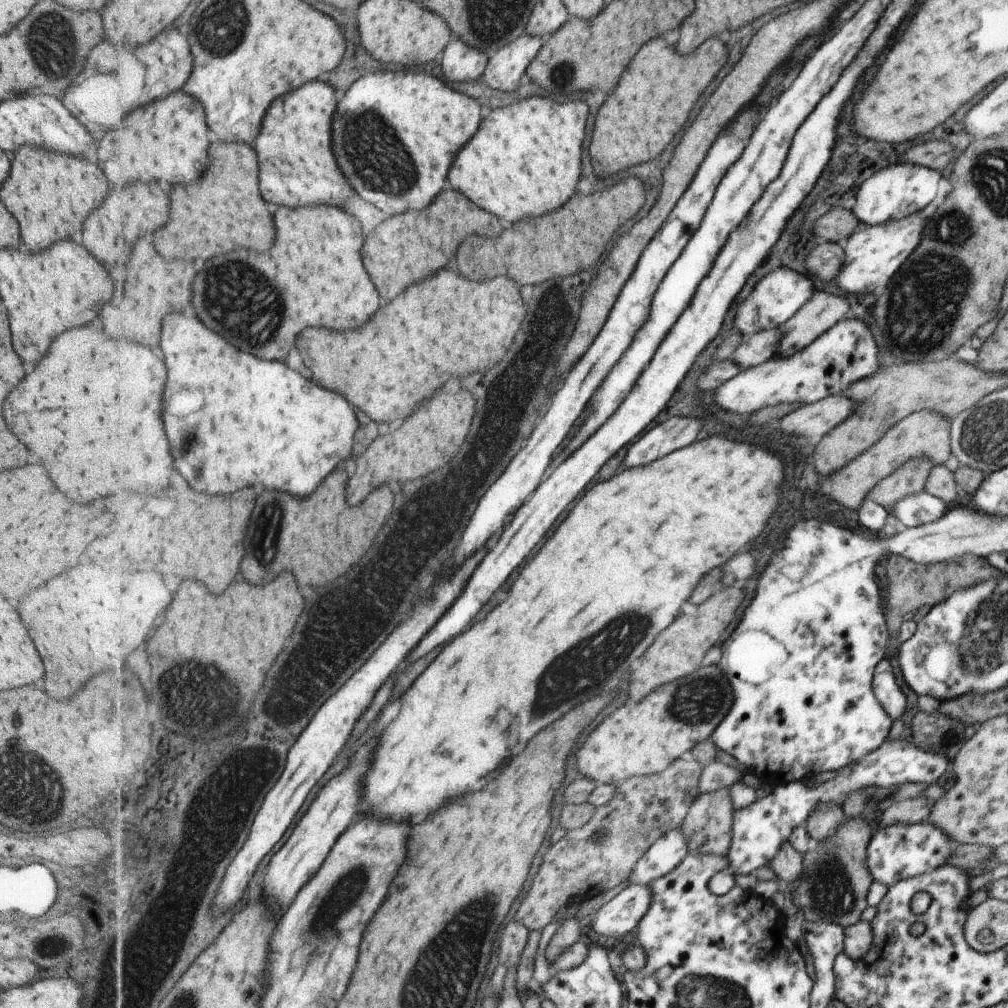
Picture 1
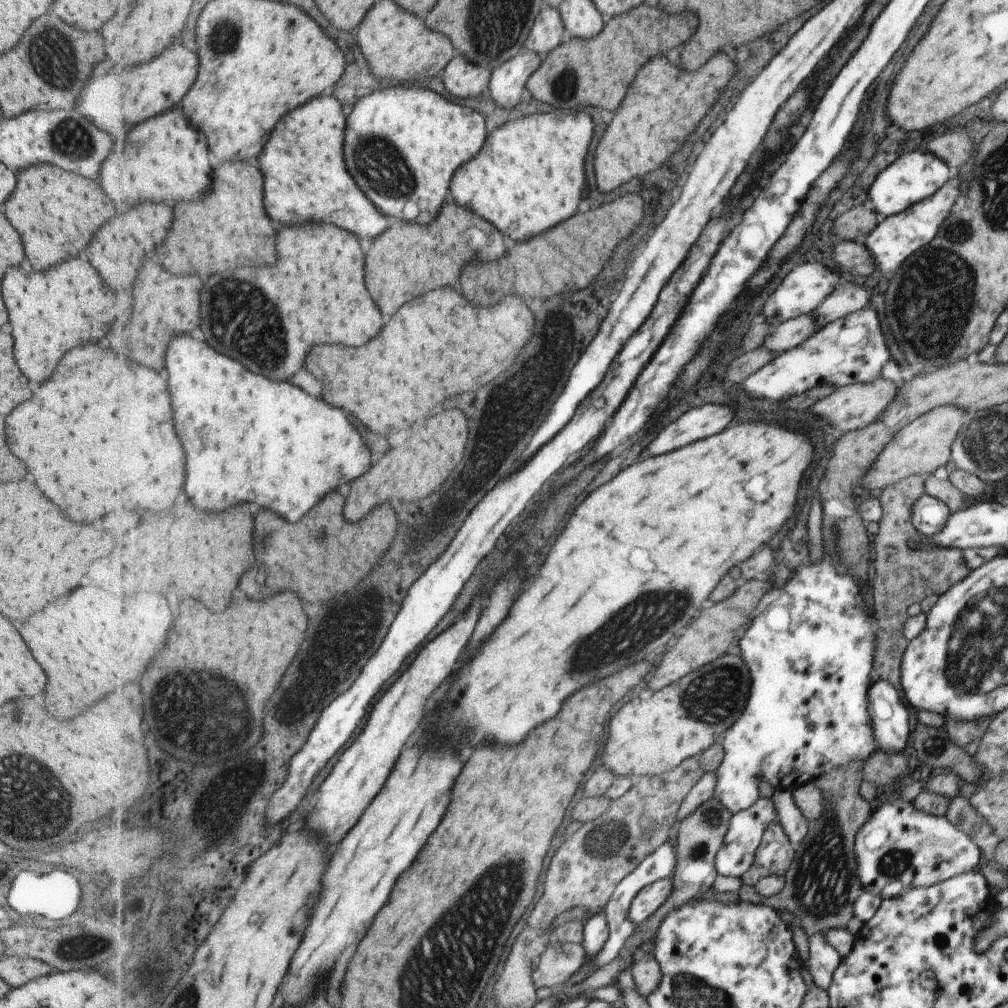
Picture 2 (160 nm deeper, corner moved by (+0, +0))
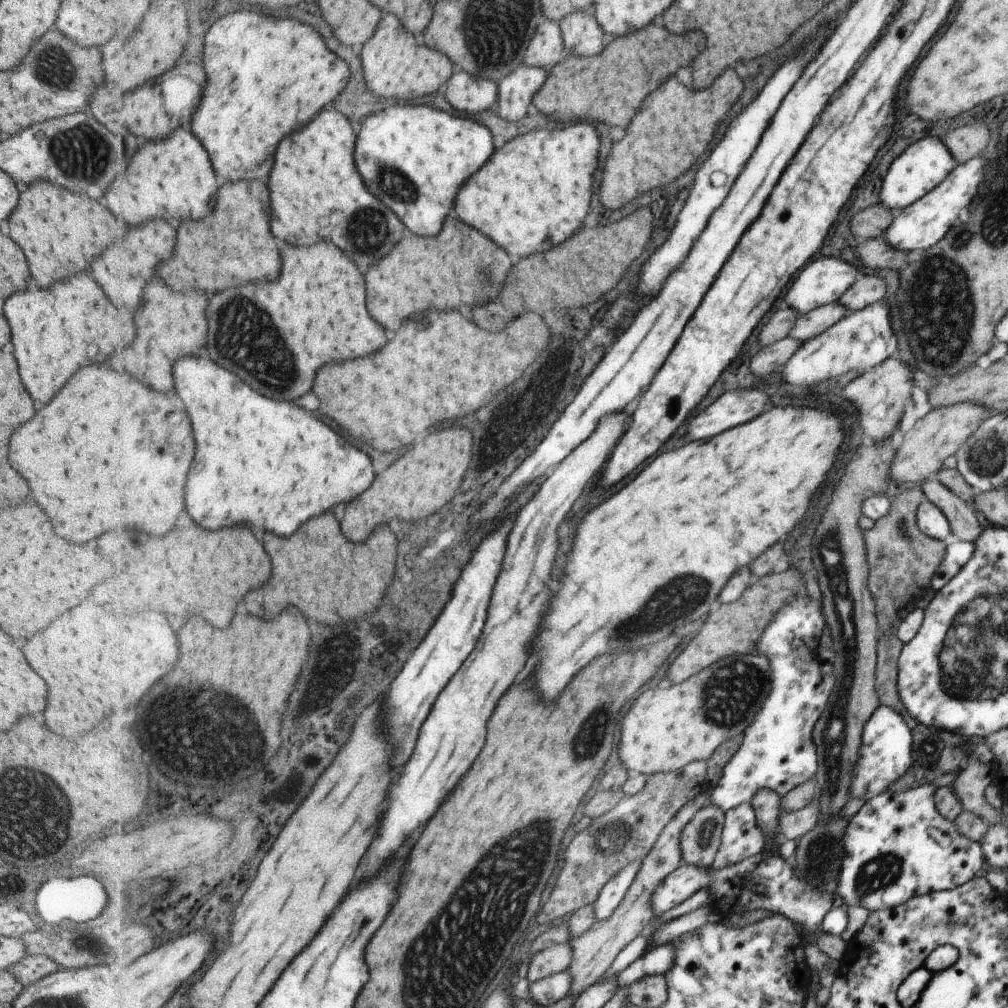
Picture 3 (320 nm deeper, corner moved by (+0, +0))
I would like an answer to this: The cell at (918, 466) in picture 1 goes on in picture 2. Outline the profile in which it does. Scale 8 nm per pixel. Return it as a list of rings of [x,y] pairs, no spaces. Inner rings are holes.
[[[911,475],[875,493],[880,502],[881,516],[872,543],[875,573],[871,606],[874,608],[872,616],[879,626],[879,630],[875,631],[874,669],[877,679],[888,681],[896,690],[900,690],[900,662],[908,643],[902,634],[908,617],[906,607],[931,594],[939,596],[969,572],[959,550],[928,543],[912,524],[913,506],[924,494],[923,481],[924,477]],[[911,543],[916,543],[916,547],[911,547]]]

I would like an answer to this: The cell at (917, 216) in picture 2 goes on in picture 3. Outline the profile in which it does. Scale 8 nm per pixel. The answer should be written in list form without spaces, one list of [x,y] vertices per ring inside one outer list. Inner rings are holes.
[[[979,155],[971,157],[964,163],[956,164],[950,174],[933,191],[927,192],[921,199],[911,203],[909,207],[899,210],[899,214],[895,216],[888,230],[883,234],[883,238],[892,247],[907,252],[917,250],[917,248],[925,250],[935,246],[938,240],[945,236],[949,226],[953,226],[959,210],[965,208],[973,200],[981,180],[983,180],[985,164],[987,164],[987,160]]]

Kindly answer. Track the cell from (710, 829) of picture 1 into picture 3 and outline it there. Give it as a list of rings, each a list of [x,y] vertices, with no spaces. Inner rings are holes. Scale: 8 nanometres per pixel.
[[[717,805],[704,806],[683,829],[682,857],[685,863],[711,868],[719,852],[726,812]]]

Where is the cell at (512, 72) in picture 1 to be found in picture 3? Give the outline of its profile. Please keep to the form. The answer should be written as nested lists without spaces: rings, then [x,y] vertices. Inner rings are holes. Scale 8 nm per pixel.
[[[521,65],[499,82],[497,109],[508,121],[518,122],[526,118],[529,104],[549,80],[550,74],[543,67]]]

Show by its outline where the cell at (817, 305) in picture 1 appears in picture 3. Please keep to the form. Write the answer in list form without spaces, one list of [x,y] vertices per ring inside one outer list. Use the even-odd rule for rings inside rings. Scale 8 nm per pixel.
[[[863,275],[837,301],[847,312],[857,311],[867,307],[877,300],[885,298],[885,284],[879,276]]]

